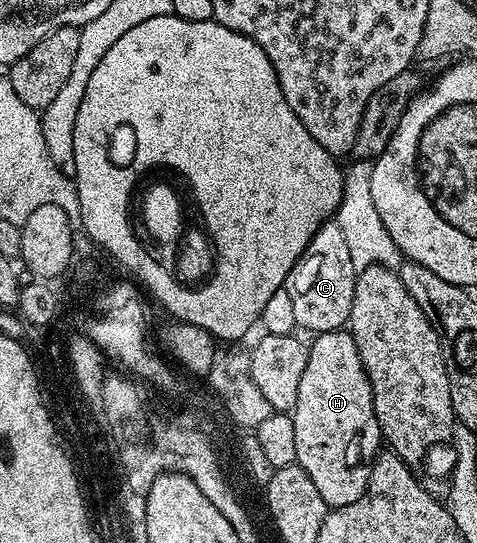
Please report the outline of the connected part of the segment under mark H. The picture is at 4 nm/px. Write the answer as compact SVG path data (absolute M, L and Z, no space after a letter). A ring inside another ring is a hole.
M344 329L325 331L317 334L312 348L307 348L308 360L304 366L296 396L300 398L300 415L291 412L294 421L294 445L296 446L296 463L314 481L314 489L328 503L329 508L337 509L358 502L360 487L355 487L347 468L344 468L344 447L348 447L348 439L352 439L352 431L356 427L368 427L368 387L364 387L364 379L360 379L360 367L356 367L356 357L352 355L352 343L344 339ZM304 419L308 419L308 431L300 431L304 427Z

